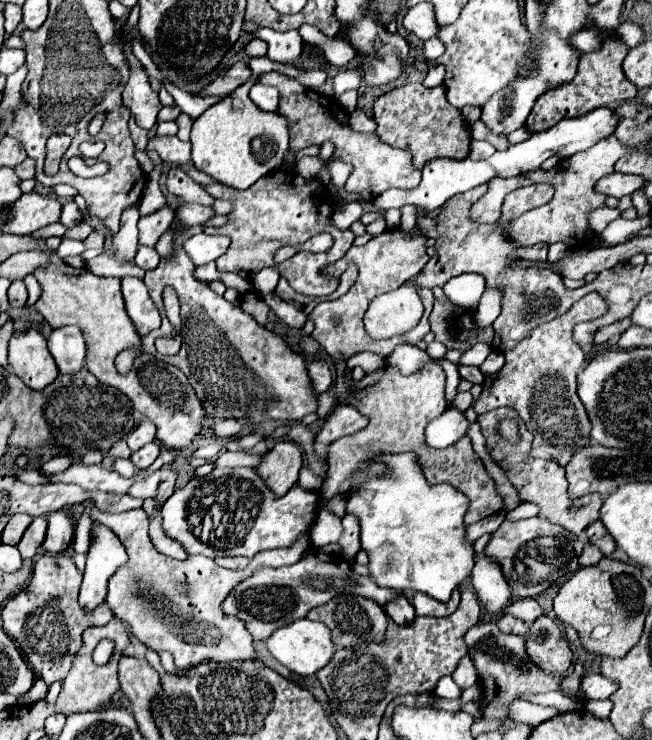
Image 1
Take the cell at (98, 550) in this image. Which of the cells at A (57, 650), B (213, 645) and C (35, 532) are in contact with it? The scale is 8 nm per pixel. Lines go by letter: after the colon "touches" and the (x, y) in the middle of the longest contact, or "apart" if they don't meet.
A: touches (78, 596)
B: touches (124, 549)
C: apart

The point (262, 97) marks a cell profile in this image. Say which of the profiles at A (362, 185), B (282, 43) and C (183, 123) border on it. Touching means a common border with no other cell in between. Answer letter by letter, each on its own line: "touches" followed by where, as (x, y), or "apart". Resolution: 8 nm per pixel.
A: touches (275, 88)
B: apart
C: apart

